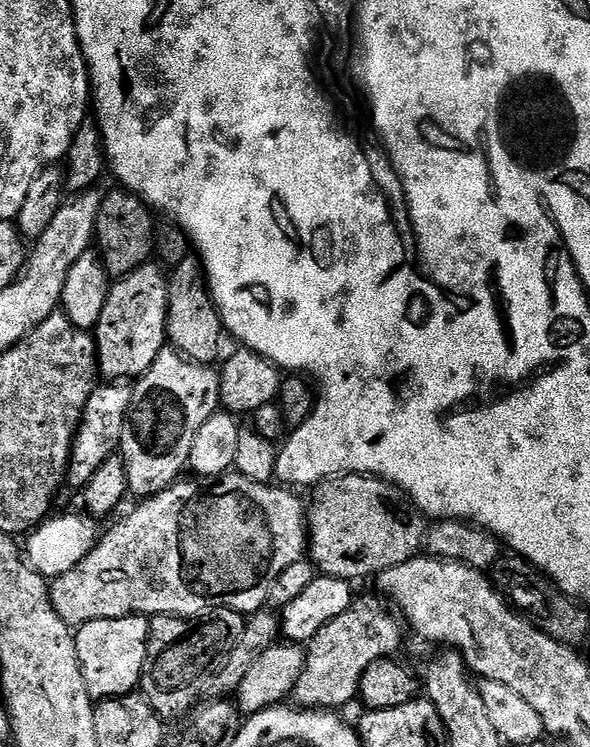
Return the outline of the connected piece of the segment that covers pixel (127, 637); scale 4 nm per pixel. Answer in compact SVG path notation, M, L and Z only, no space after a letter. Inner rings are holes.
M127 616L86 622L81 628L75 629L74 635L82 678L93 701L109 700L115 696L130 696L139 689L148 653L149 617Z

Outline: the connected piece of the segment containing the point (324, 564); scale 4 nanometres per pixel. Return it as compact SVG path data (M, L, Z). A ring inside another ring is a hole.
M350 472L321 480L311 492L306 556L317 573L357 582L421 555L426 517L400 488L377 476Z

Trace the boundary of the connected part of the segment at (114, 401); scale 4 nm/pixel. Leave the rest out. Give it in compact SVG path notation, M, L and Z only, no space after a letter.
M100 382L93 387L90 398L86 398L80 427L77 428L72 443L72 458L66 477L67 487L82 490L90 482L90 478L94 478L94 470L98 470L98 466L102 466L102 462L106 462L106 458L110 458L119 449L131 401L132 390L127 383Z

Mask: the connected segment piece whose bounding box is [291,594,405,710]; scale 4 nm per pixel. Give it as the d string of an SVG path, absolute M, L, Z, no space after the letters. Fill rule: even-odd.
M357 595L347 610L338 614L338 618L326 622L326 626L322 626L322 630L318 630L318 634L314 634L314 638L308 641L306 662L302 666L302 674L299 675L298 682L294 686L291 699L305 710L339 710L342 706L346 706L346 702L357 699L362 674L366 674L370 662L396 654L400 643L404 640L403 631L405 632L405 629L397 613L379 595Z

